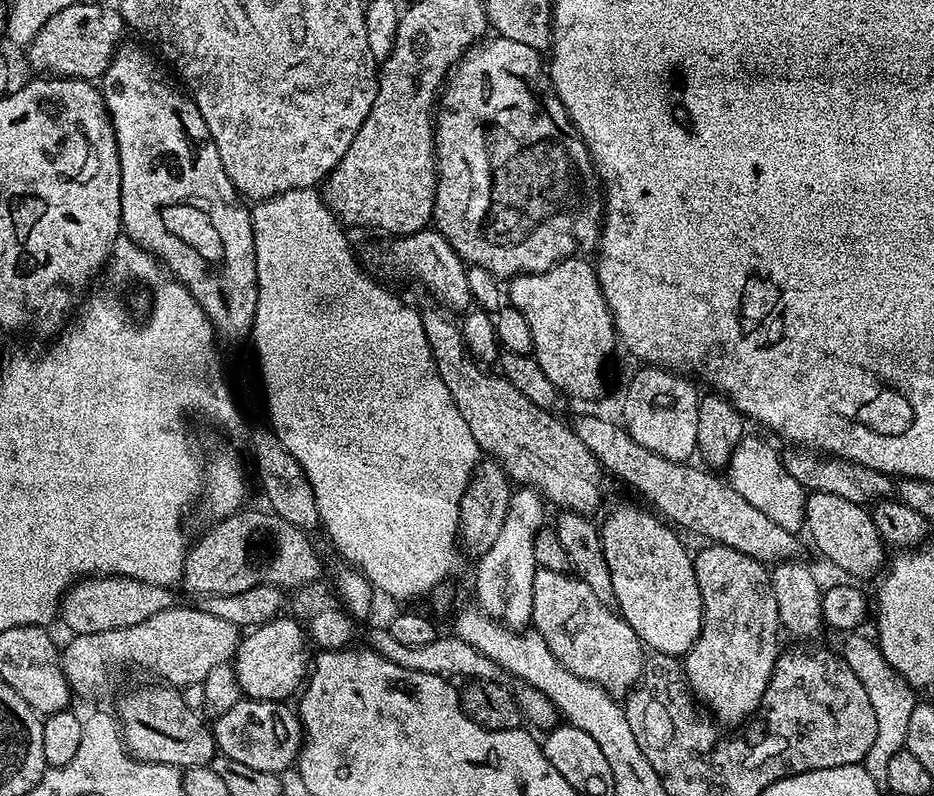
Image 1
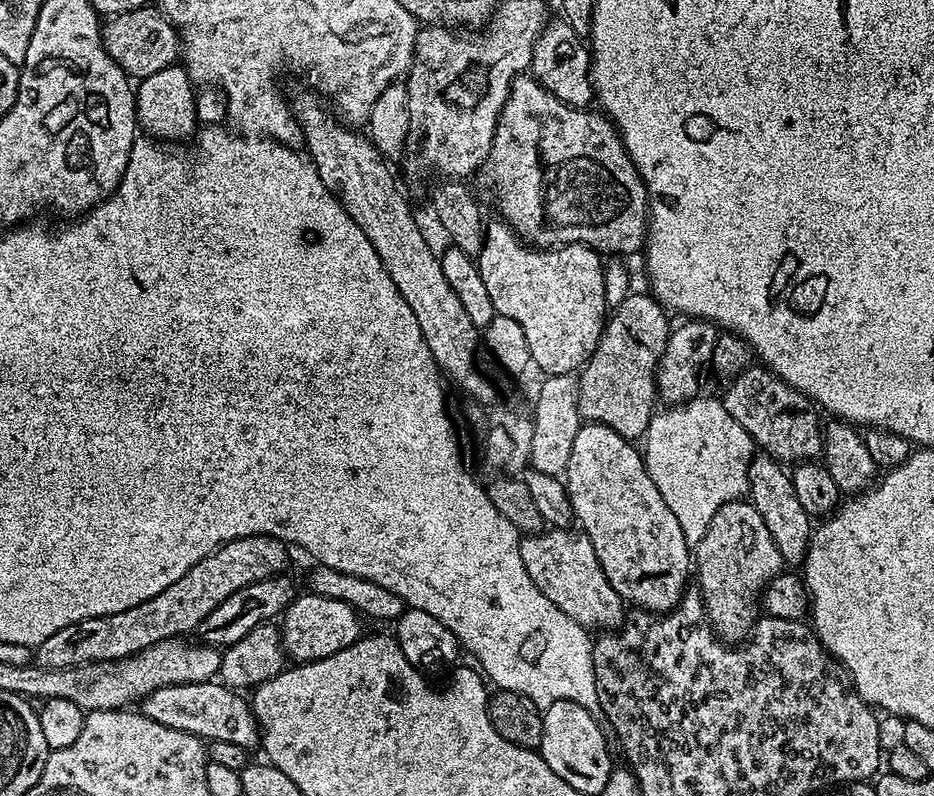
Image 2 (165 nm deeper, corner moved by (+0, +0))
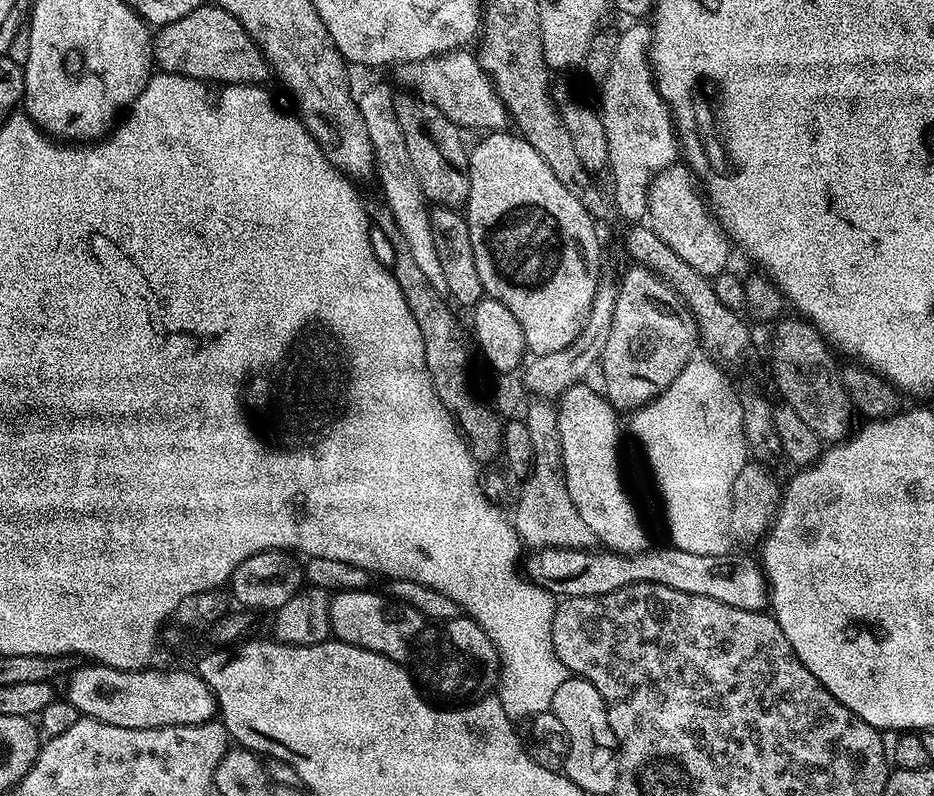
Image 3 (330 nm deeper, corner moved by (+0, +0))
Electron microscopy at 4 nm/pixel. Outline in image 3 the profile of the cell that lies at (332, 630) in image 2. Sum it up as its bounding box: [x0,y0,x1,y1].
[331,590,426,662]

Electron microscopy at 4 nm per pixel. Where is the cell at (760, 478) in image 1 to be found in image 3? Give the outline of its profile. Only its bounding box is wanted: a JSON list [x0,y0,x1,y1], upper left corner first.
[631,355,750,555]

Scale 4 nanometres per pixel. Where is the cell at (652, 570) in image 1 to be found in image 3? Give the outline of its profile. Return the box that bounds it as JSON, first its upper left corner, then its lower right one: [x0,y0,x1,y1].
[558,382,653,555]

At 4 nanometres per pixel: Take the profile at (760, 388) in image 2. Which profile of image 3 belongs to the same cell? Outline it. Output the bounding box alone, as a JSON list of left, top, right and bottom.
[624,223,752,365]

